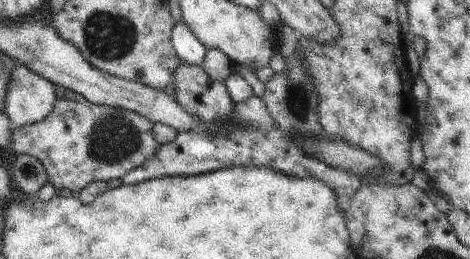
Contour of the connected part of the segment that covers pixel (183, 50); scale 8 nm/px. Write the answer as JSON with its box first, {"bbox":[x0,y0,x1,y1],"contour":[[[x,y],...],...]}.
{"bbox":[171,20,207,66],"contour":[[[183,20],[175,22],[171,32],[171,43],[182,63],[202,66],[207,48]]]}

